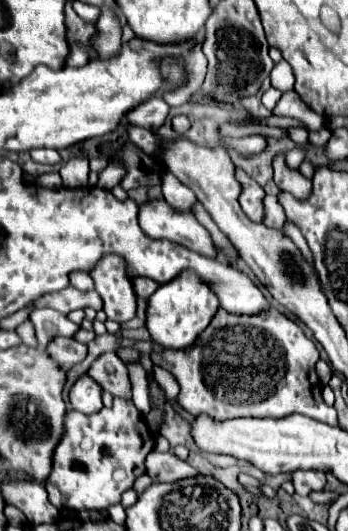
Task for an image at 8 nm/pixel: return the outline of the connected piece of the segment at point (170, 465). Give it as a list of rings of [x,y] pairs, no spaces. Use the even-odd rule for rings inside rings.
[[[153,449],[151,455],[145,461],[145,467],[147,467],[147,475],[155,483],[175,483],[175,481],[187,479],[191,475],[199,475],[199,471],[193,465],[179,459],[171,451],[159,453],[159,451]]]

